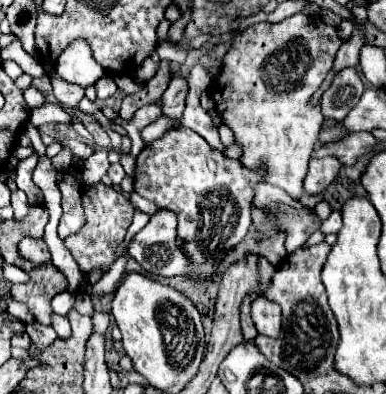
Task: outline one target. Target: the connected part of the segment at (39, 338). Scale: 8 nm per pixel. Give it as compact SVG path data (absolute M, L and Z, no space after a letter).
M28 323L28 325L26 325L26 333L32 337L32 345L30 345L30 349L28 349L30 357L32 357L34 351L50 345L50 343L56 339L56 331L54 331L52 327L42 327L40 323Z

